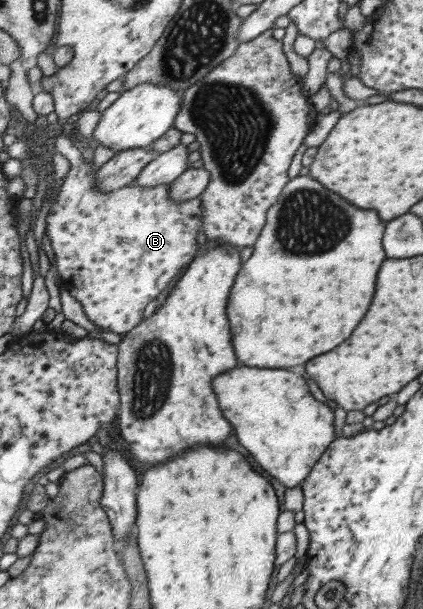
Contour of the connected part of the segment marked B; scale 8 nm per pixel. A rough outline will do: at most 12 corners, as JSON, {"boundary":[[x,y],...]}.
{"boundary":[[66,136],[46,218],[62,285],[129,332],[196,258],[201,198],[113,191]]}

